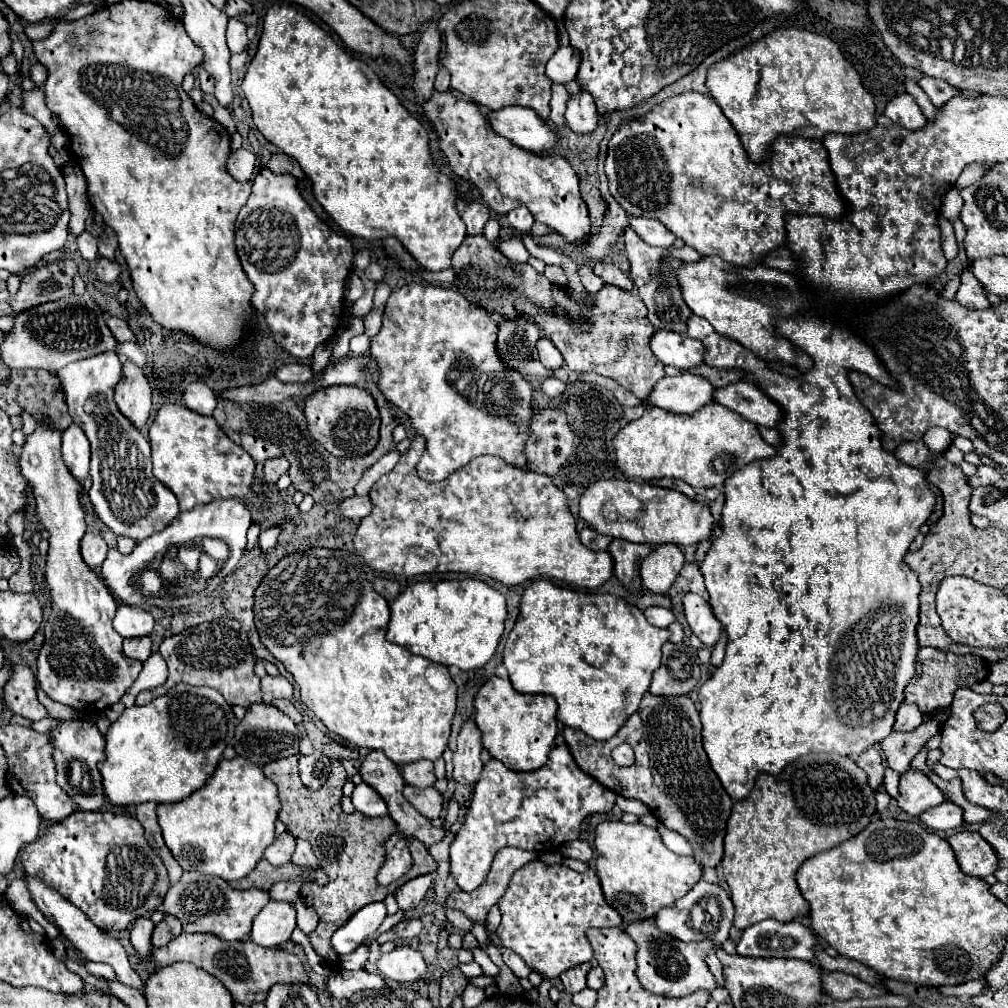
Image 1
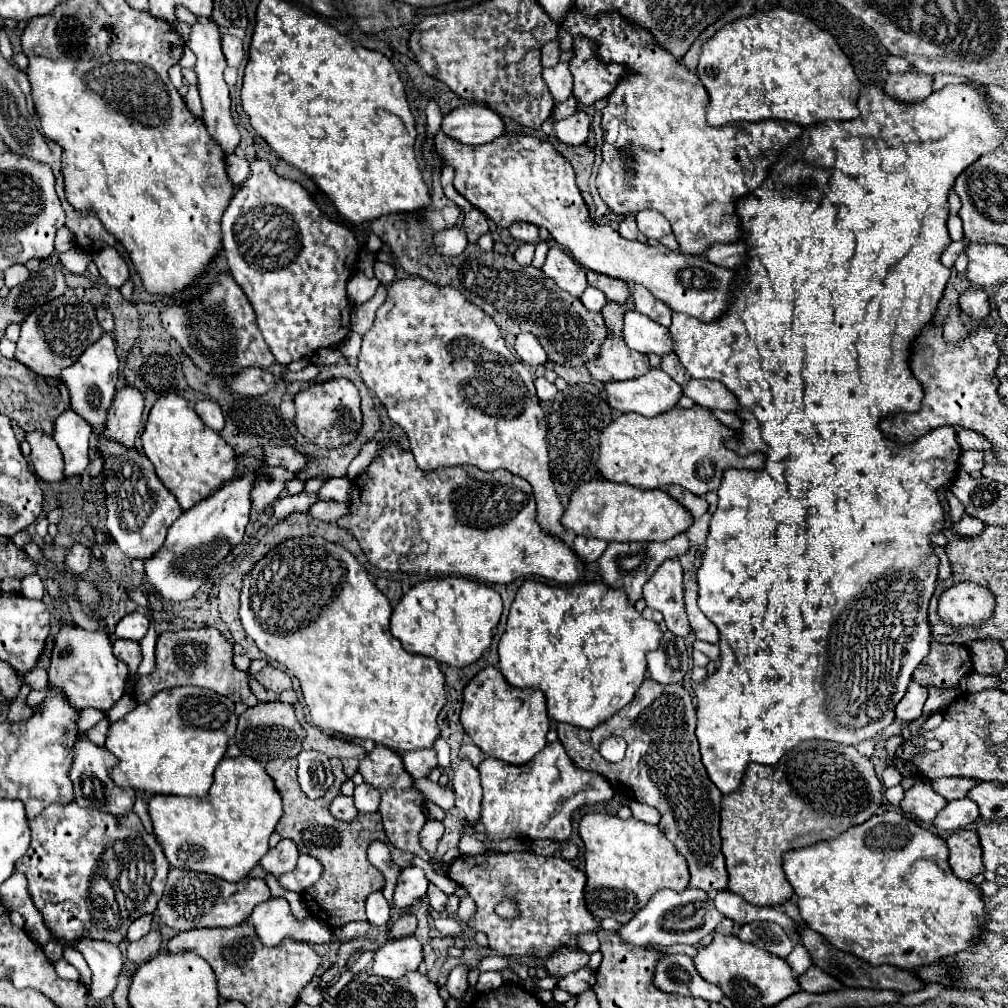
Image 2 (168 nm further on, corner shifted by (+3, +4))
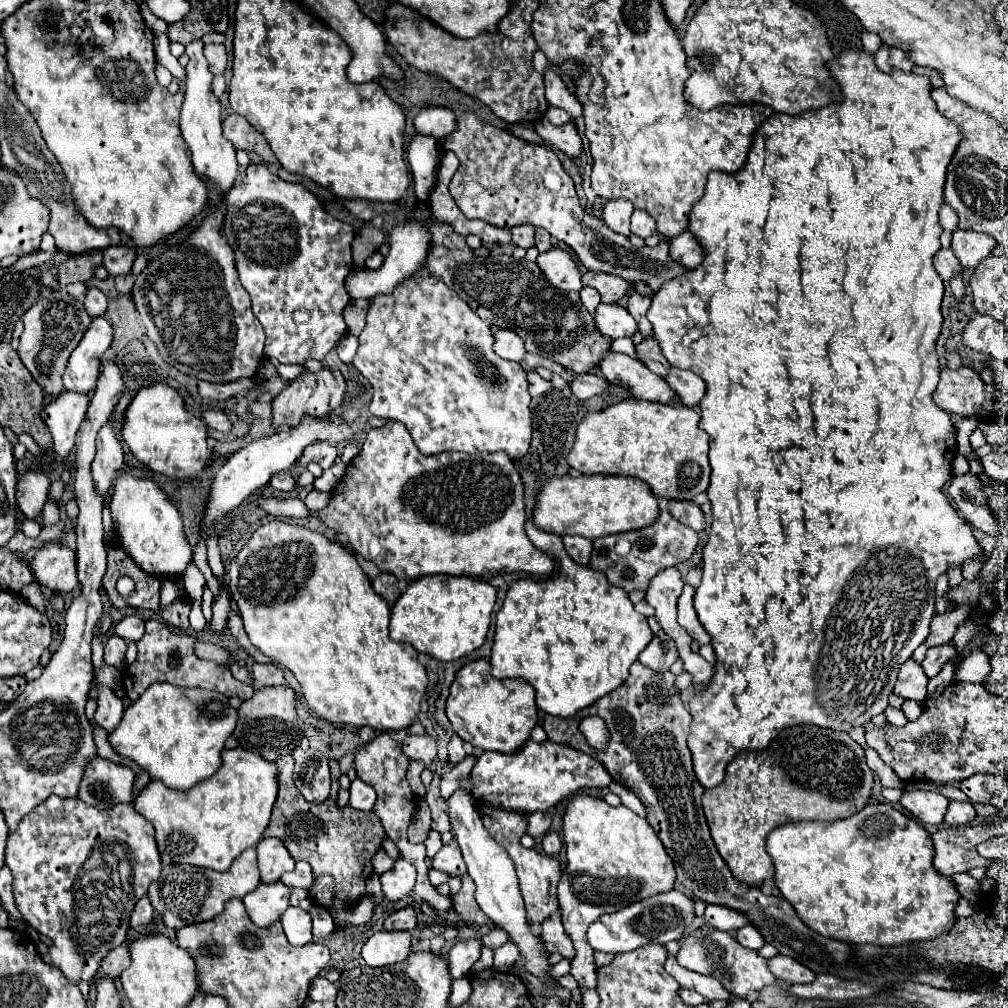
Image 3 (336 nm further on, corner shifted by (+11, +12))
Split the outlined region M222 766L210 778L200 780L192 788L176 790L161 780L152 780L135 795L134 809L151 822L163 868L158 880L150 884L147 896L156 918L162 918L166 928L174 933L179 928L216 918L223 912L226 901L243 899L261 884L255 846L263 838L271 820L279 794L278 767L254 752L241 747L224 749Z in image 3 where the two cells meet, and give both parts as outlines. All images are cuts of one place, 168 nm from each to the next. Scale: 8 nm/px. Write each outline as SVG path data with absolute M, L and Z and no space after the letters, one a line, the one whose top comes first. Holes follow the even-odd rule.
M241 747L224 749L221 757L220 769L192 788L176 790L166 786L161 780L153 779L135 795L134 809L149 820L155 829L156 844L163 865L184 864L225 872L241 852L257 846L263 838L279 794L276 763Z
M255 847L241 852L225 872L184 864L163 865L158 880L150 884L147 896L151 901L156 918L162 918L166 928L174 933L179 928L216 918L223 912L226 901L243 899L261 884Z

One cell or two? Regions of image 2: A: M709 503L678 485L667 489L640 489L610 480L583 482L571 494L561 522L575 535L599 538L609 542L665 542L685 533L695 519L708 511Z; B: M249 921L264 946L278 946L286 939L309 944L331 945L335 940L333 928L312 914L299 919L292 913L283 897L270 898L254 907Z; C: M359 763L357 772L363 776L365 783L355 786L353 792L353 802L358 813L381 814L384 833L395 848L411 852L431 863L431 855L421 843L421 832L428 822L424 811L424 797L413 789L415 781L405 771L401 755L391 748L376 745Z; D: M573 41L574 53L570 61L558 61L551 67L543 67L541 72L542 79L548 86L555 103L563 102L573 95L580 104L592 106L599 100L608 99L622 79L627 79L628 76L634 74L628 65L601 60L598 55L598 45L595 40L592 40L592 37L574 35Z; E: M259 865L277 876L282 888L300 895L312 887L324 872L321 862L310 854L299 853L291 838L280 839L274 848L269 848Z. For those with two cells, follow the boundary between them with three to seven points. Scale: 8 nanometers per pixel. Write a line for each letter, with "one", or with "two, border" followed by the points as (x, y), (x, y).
A: two, border (667, 489), (681, 504), (694, 519)
B: one
C: two, border (365, 783), (367, 782), (372, 785), (380, 794), (379, 812)
D: two, border (569, 61), (572, 78), (573, 94)
E: two, border (299, 853), (295, 866), (278, 877)

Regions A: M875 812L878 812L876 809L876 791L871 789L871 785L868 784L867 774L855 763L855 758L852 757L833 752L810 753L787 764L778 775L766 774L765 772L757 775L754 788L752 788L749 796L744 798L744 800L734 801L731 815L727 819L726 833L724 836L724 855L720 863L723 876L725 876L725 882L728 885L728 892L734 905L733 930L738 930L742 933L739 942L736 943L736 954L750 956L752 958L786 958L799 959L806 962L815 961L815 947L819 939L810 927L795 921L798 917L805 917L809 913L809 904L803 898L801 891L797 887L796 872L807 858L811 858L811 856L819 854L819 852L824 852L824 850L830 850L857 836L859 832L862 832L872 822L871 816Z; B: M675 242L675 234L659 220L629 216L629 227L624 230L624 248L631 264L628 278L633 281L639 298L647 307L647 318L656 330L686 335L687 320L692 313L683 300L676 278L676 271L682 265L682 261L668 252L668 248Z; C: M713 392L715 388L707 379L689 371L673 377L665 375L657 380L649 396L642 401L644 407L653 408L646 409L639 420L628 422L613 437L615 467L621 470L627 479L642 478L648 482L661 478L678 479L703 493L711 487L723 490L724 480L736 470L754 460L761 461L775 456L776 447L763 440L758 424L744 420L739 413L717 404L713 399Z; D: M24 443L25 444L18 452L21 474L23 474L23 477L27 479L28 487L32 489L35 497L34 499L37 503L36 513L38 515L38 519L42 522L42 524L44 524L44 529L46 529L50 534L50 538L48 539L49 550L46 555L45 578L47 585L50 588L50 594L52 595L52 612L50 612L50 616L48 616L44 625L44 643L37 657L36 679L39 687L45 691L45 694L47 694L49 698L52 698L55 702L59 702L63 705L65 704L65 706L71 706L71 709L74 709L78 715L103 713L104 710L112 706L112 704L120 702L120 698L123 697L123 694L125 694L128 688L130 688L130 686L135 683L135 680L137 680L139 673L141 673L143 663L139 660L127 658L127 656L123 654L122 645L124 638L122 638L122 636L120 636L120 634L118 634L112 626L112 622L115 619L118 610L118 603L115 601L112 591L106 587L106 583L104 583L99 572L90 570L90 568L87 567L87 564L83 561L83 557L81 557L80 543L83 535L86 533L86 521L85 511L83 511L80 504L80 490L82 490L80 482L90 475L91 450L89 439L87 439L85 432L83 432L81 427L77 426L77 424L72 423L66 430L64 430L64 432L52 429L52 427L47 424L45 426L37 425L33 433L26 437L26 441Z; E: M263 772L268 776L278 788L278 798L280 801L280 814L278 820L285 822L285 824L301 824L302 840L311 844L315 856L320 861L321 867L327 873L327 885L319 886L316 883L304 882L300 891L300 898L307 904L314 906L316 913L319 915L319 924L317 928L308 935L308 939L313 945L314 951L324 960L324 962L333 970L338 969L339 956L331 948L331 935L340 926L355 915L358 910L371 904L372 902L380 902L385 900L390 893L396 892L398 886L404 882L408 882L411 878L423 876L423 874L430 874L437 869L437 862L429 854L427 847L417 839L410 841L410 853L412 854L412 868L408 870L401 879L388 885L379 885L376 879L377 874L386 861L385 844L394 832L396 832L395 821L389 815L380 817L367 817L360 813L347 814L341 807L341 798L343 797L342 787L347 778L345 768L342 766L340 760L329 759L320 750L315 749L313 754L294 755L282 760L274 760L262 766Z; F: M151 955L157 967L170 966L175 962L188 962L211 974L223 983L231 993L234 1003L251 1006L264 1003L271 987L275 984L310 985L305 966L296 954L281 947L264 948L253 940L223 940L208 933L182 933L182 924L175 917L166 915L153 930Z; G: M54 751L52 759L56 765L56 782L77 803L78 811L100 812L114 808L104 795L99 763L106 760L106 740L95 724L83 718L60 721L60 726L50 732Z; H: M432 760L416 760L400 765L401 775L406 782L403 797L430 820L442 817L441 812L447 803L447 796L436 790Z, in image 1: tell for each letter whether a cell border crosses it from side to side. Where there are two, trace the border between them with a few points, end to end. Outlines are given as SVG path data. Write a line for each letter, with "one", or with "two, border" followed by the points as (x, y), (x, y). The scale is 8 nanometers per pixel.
A: two, border (794, 920), (780, 921), (765, 918), (748, 925), (741, 932)
B: two, border (629, 227), (650, 245), (667, 249)
C: two, border (713, 401), (711, 400), (698, 409), (686, 414), (673, 413), (658, 407), (653, 408)
D: two, border (62, 432), (61, 457), (70, 474), (79, 483)
E: two, border (298, 755), (299, 779), (314, 790), (318, 790), (327, 780), (331, 759)
F: two, border (181, 934), (171, 939), (165, 945), (152, 947)
G: one
H: two, border (406, 785), (415, 785), (417, 787), (432, 786)

